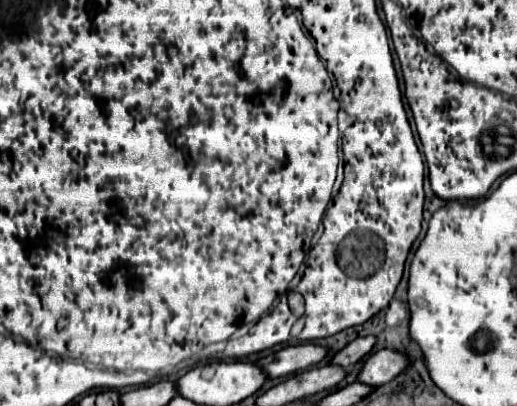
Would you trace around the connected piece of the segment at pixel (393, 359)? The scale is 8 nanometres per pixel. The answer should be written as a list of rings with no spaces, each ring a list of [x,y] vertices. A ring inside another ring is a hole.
[[[387,348],[377,350],[367,358],[365,366],[357,376],[357,382],[367,386],[383,386],[389,380],[393,380],[401,370],[405,370],[405,366],[407,366],[407,358],[403,354]]]

